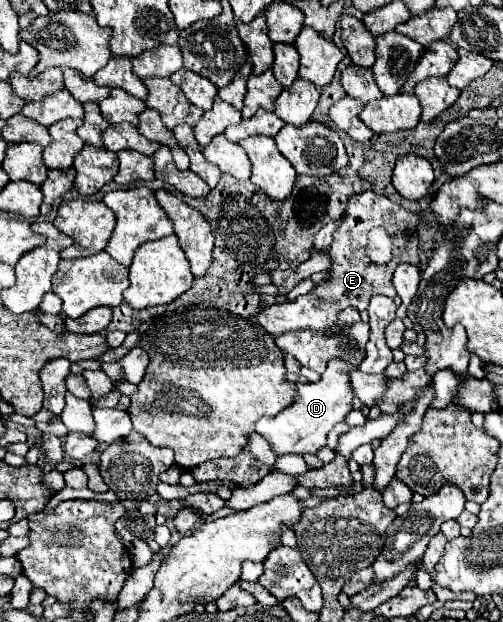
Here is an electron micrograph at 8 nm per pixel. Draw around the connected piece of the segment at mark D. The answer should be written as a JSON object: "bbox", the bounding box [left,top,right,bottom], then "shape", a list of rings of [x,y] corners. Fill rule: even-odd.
{"bbox":[257,357,359,455],"shape":[[[333,357],[327,363],[327,369],[323,371],[321,379],[317,383],[307,383],[307,385],[297,385],[295,391],[295,405],[283,409],[279,415],[271,417],[261,417],[257,421],[257,433],[265,437],[279,455],[287,453],[315,453],[321,449],[327,441],[327,433],[345,419],[345,415],[353,409],[353,399],[355,393],[351,389],[349,373],[357,371],[359,365],[351,365],[349,361],[343,361],[341,357]]]}

